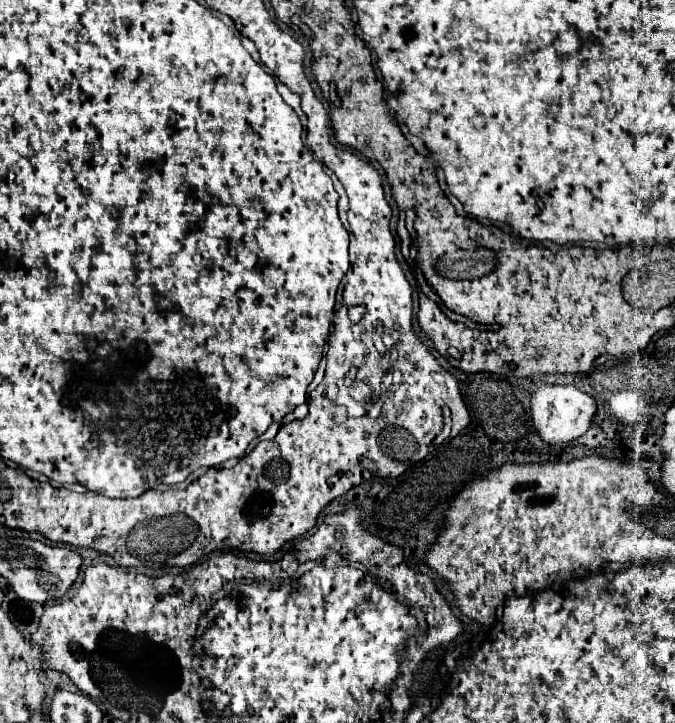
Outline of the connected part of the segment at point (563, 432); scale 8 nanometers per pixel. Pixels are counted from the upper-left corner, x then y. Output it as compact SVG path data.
M542 384L532 392L532 420L542 440L548 444L566 444L582 436L594 422L596 402L574 386Z

